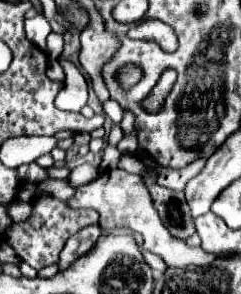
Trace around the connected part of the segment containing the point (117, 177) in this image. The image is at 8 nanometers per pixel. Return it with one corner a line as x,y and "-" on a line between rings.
122,169
104,171
96,181
80,185
76,195
70,199
70,207
92,207
100,213
100,227
115,229
115,227
130,227
132,231
144,237
144,251
152,251
160,255
168,267
186,267
186,265
210,265
214,261
212,253
202,251
200,247
188,247
184,241
172,237
168,229
162,225
158,213
154,211
148,189
142,183
142,177
126,173

